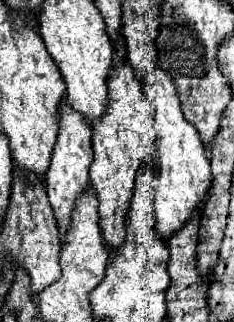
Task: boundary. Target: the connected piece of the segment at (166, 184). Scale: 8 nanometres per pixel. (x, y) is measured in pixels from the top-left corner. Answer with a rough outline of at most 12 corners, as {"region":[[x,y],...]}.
{"region":[[146,70],[158,131],[156,229],[168,239],[210,189],[210,157],[172,77]]}

